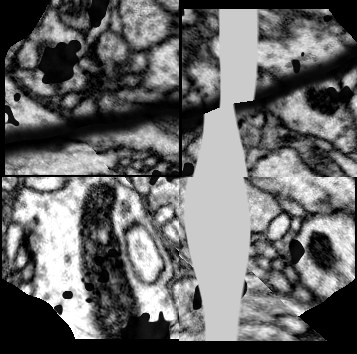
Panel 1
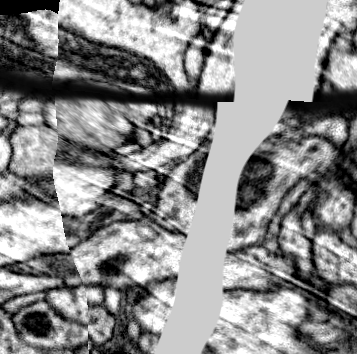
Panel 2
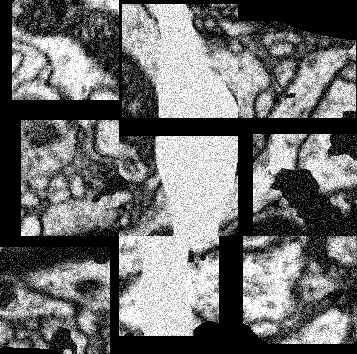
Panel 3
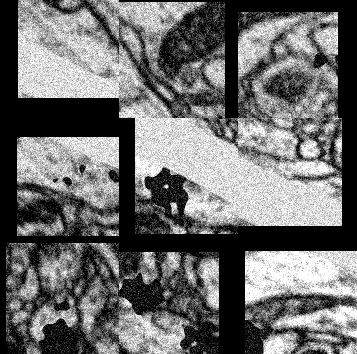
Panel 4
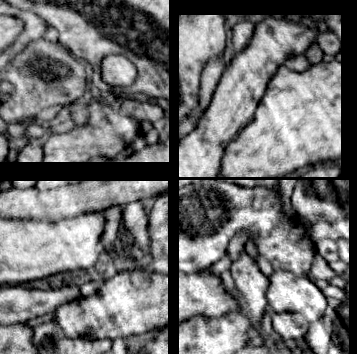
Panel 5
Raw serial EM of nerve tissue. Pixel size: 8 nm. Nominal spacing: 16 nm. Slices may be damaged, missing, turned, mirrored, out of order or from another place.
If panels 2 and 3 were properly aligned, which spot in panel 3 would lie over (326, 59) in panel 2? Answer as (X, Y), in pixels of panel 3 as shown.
(328, 85)

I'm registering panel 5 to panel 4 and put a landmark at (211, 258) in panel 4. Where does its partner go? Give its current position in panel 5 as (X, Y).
(90, 214)

